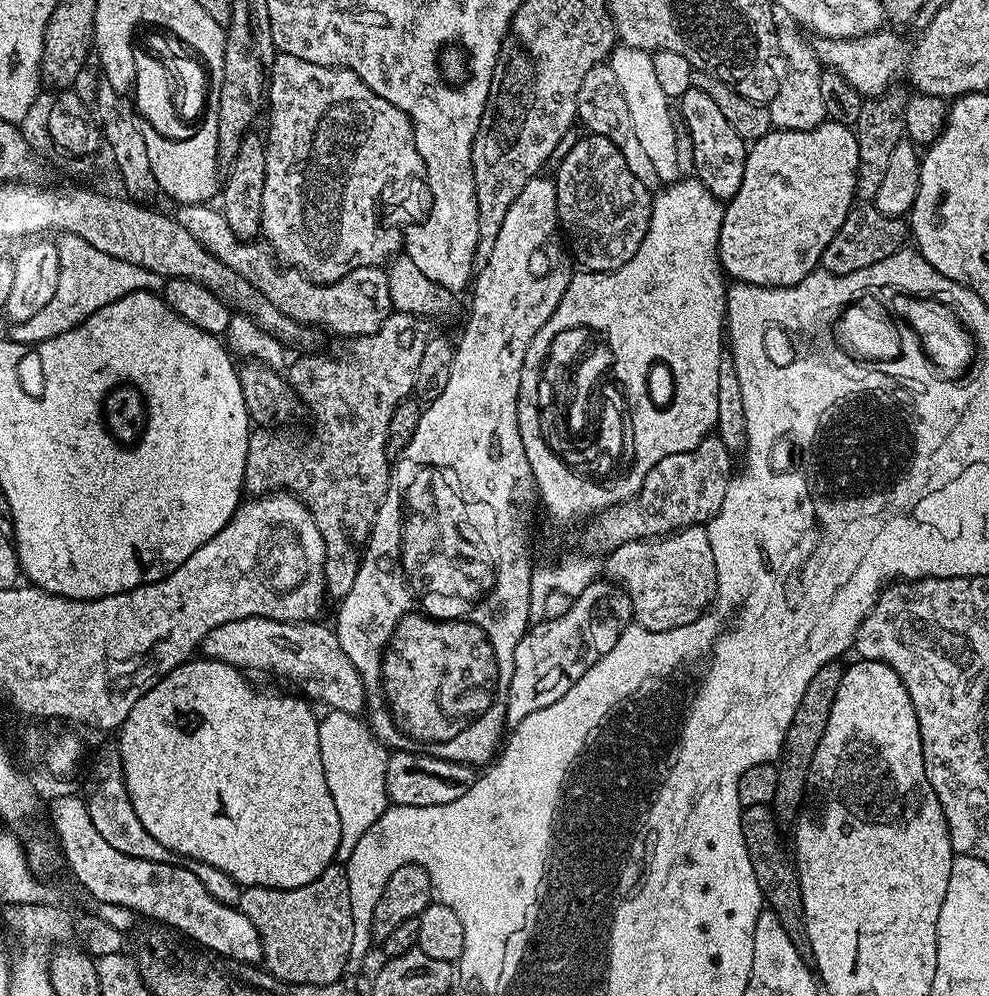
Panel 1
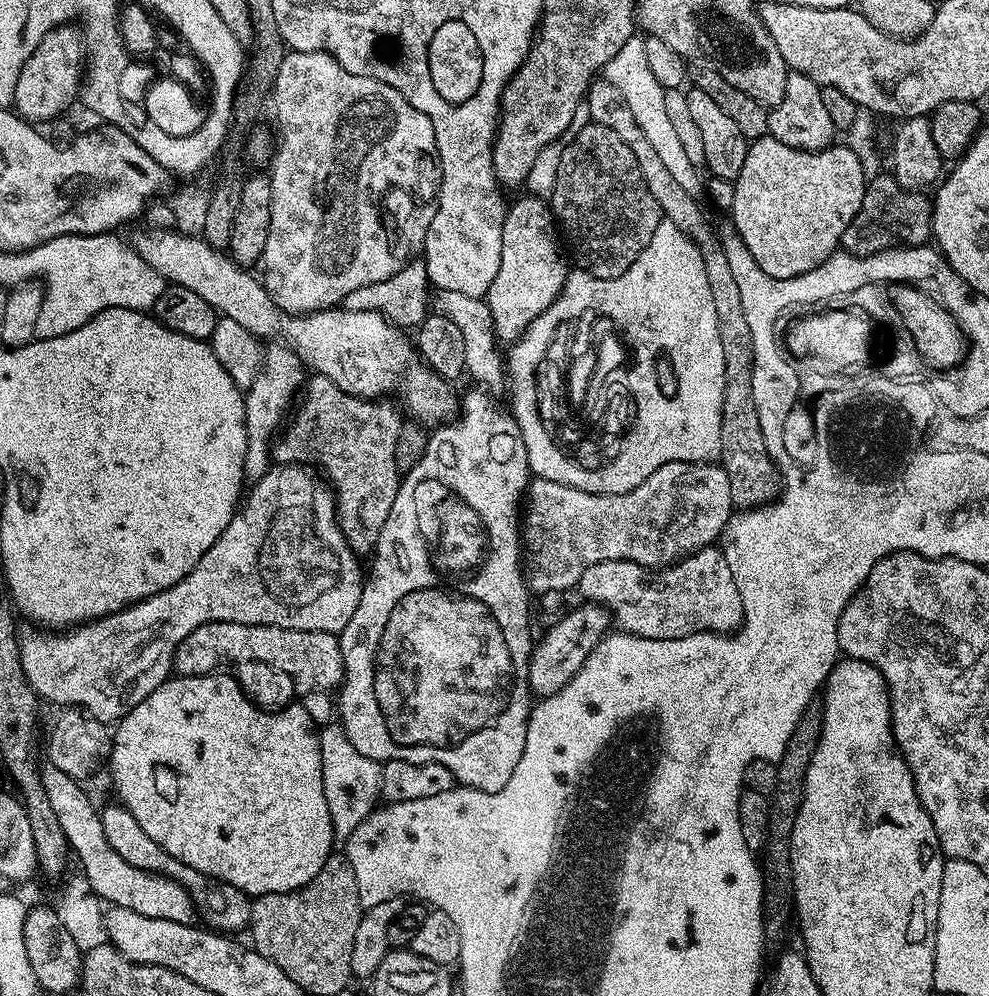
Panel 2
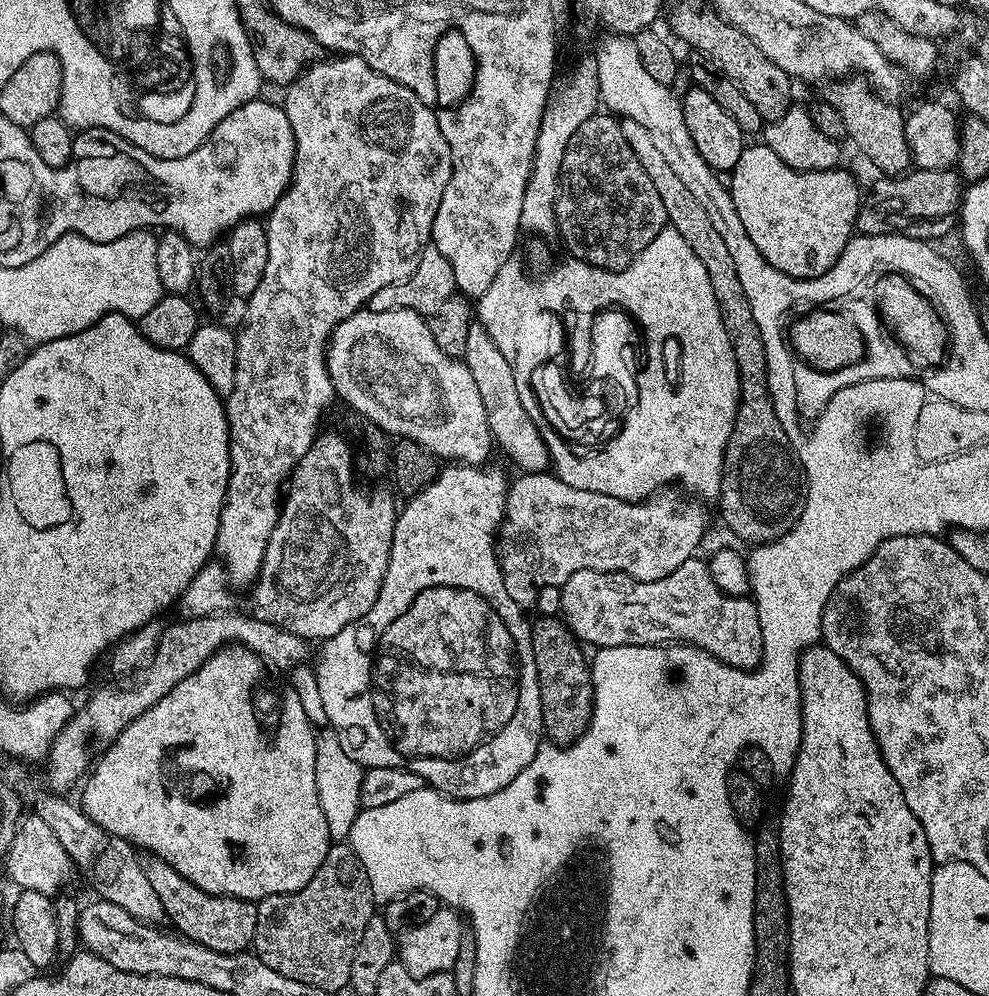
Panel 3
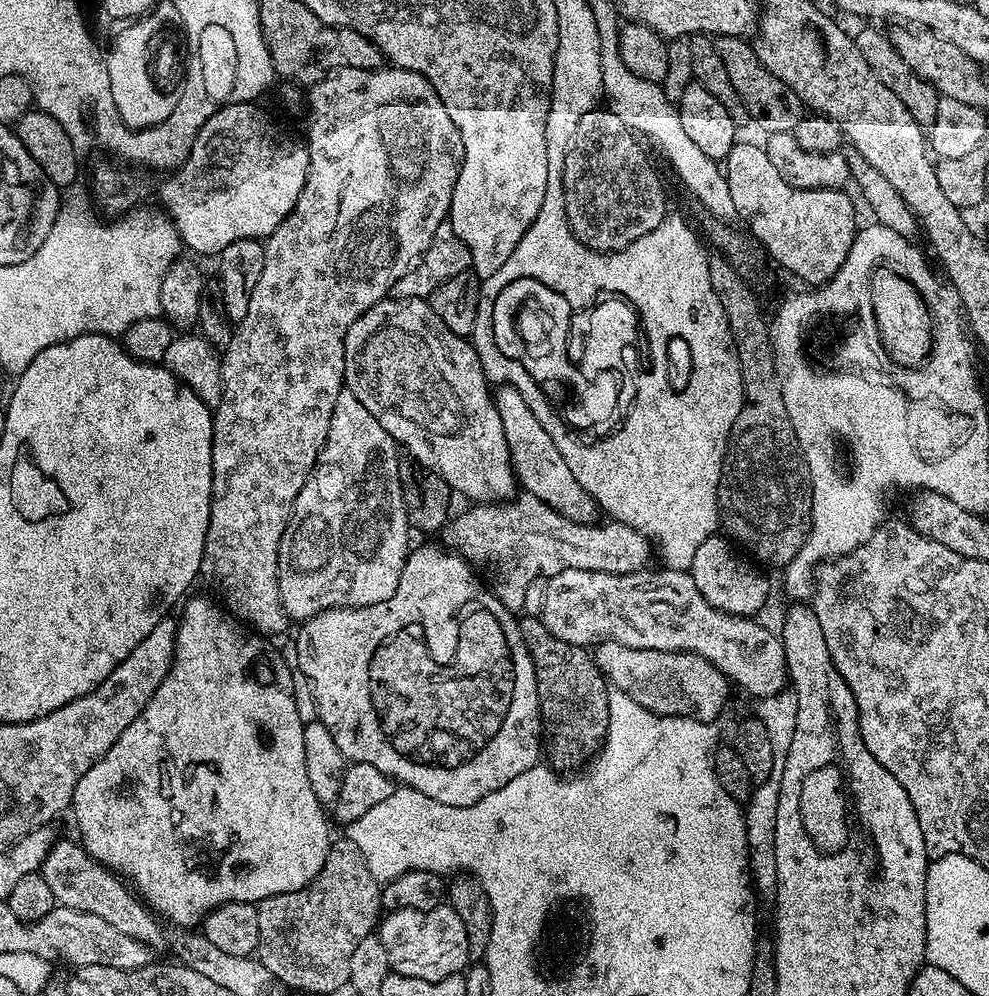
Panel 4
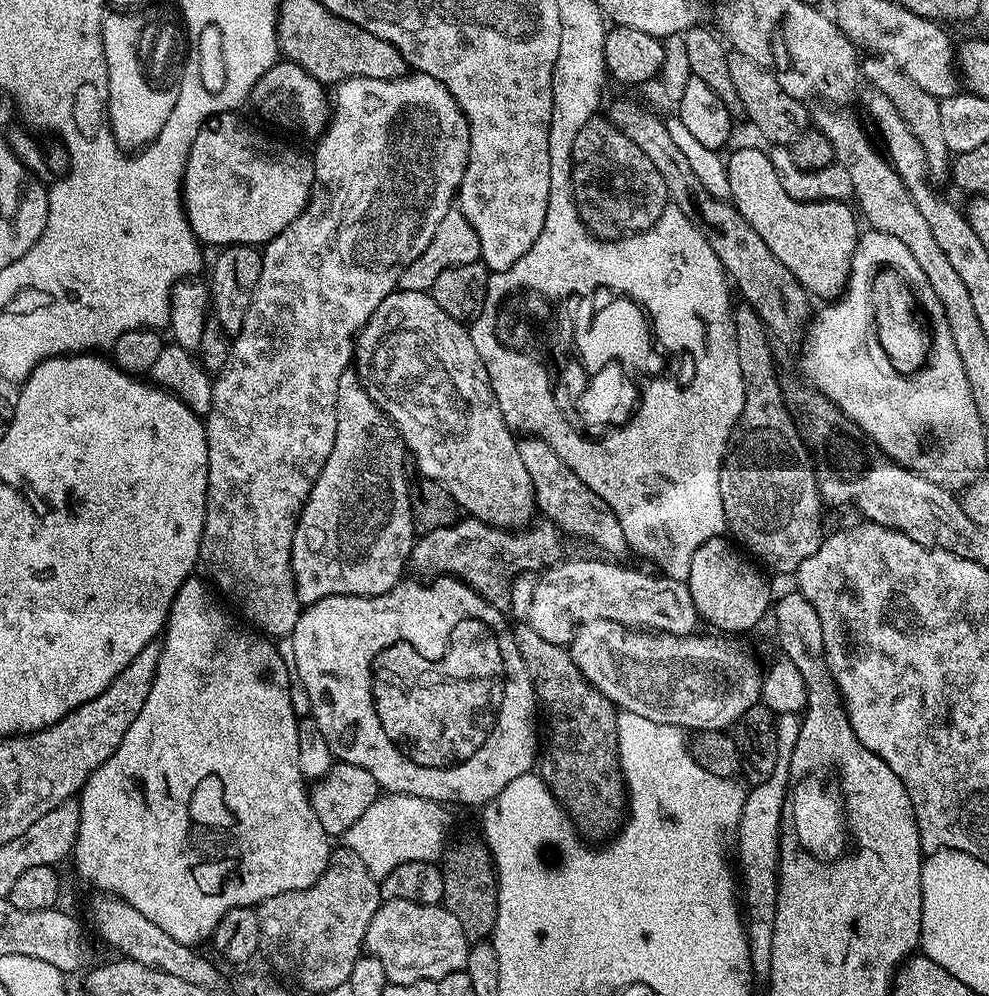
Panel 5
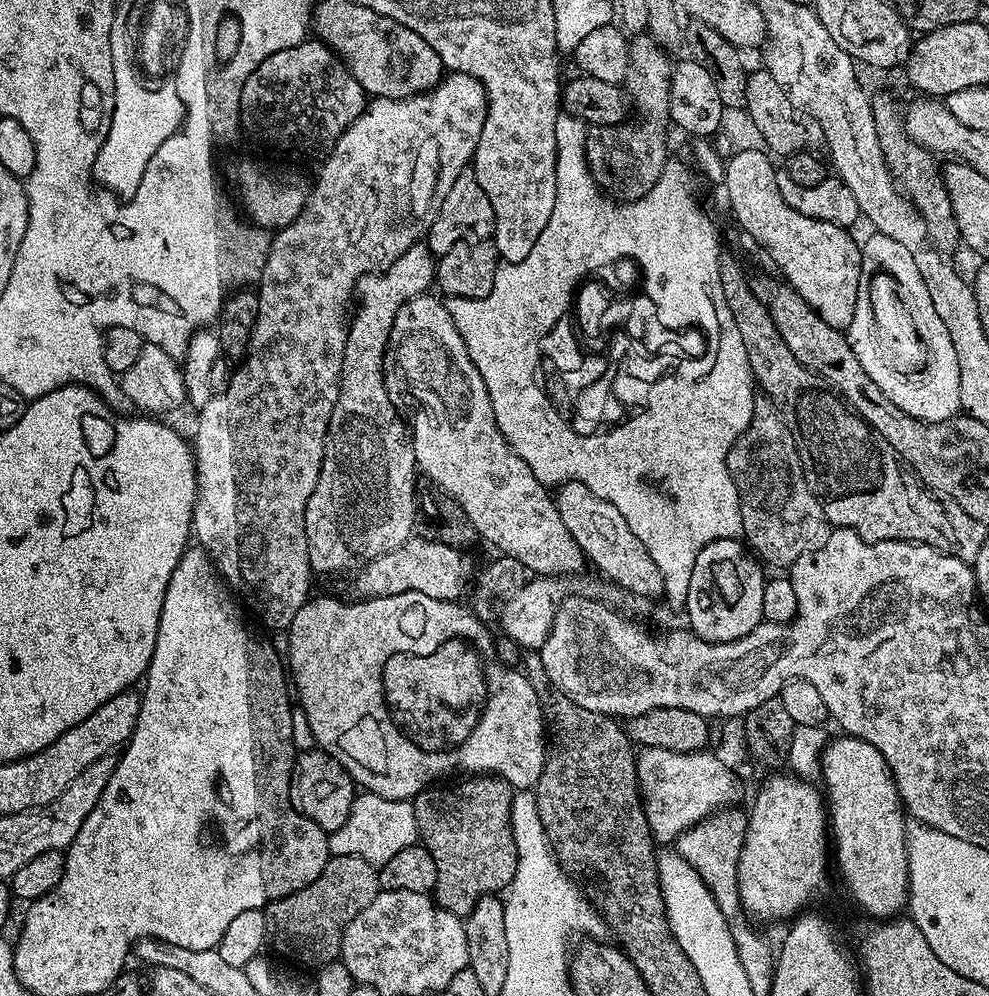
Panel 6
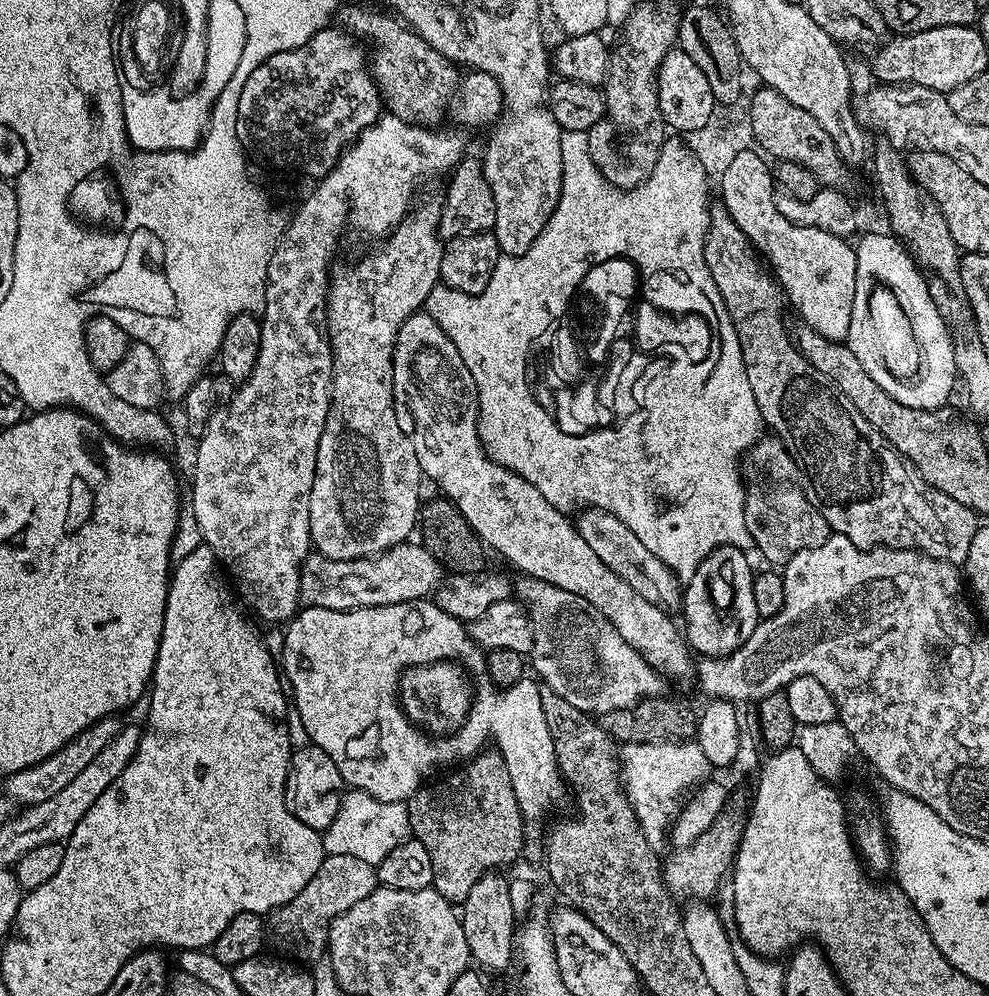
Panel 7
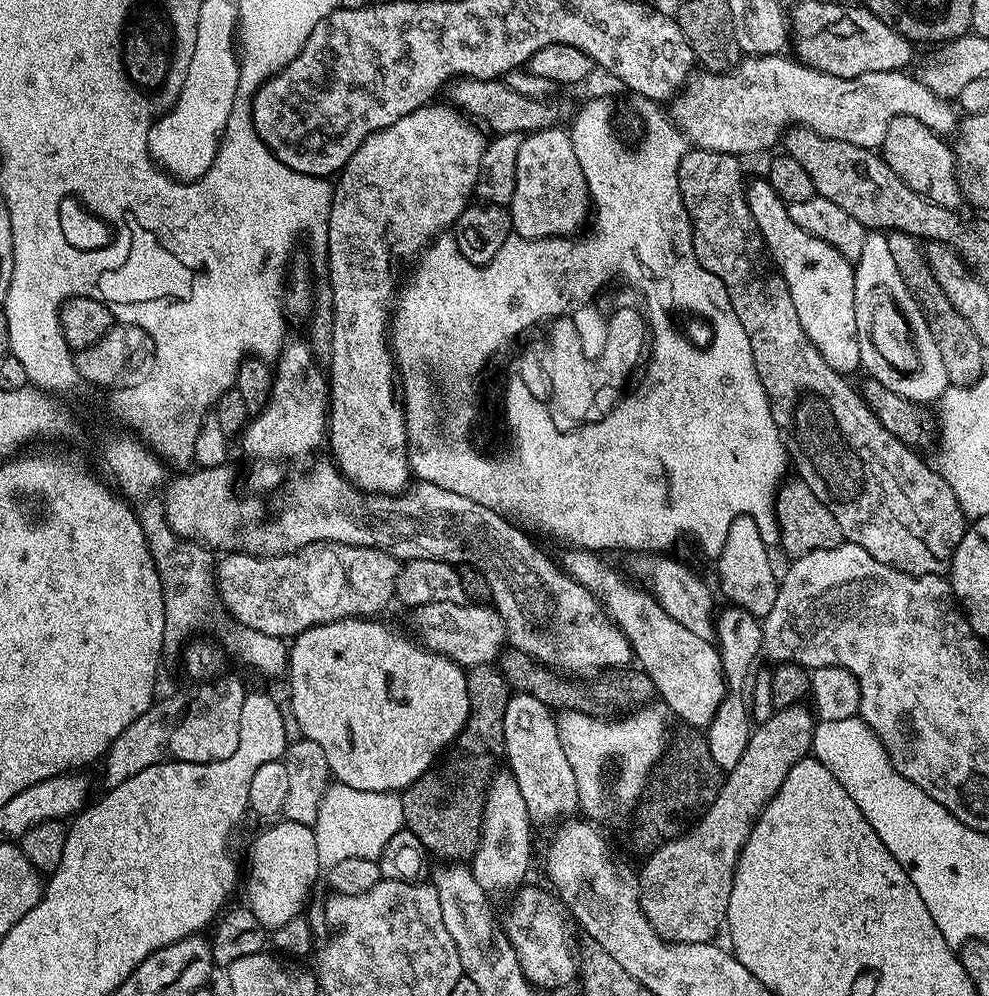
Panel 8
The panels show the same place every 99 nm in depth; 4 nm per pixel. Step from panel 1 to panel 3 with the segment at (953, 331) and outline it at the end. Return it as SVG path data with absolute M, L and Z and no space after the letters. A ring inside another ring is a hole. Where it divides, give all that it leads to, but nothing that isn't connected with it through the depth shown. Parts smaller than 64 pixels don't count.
M884 272L876 280L874 307L880 313L884 327L904 347L906 358L910 358L913 369L939 369L948 355L948 328L942 322L934 306L913 286L907 275L899 272Z

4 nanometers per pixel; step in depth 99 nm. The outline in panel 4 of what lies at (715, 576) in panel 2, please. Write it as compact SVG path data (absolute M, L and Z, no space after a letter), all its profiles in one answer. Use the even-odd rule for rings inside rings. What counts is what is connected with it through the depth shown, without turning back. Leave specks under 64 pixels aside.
M664 568L660 572L648 571L610 574L588 570L588 600L584 600L584 604L580 604L580 600L572 600L572 588L576 588L576 584L572 584L572 576L558 574L547 577L548 621L544 625L551 632L560 632L560 638L566 642L581 646L597 646L605 640L613 640L622 646L638 650L692 652L708 659L735 687L737 684L738 687L745 688L755 698L776 696L785 691L789 683L788 659L784 653L784 644L775 631L763 628L759 619L732 616L710 606L710 602L706 602L706 598L698 590L691 571L679 572L673 568Z

